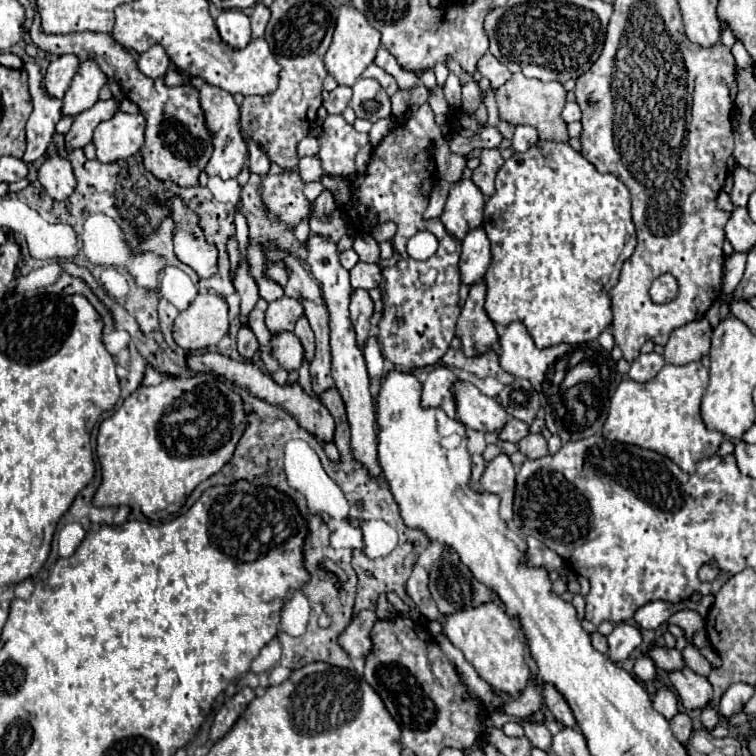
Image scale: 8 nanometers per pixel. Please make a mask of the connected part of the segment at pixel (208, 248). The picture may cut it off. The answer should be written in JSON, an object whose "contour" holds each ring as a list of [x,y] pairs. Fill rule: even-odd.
{"contour":[[[151,194],[151,200],[169,210],[173,220],[173,242],[175,242],[175,256],[191,266],[199,278],[211,278],[217,272],[217,246],[207,242],[203,228],[199,226],[199,216],[179,198],[171,196],[159,202],[157,194]]]}

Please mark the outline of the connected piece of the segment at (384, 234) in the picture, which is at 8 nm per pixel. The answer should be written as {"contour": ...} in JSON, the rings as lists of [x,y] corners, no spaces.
{"contour":[[[385,222],[385,224],[379,224],[379,226],[375,226],[375,228],[371,230],[371,234],[373,234],[373,238],[375,238],[377,242],[383,242],[383,240],[391,240],[391,238],[395,236],[395,232],[397,232],[397,226],[395,226],[393,222]]]}

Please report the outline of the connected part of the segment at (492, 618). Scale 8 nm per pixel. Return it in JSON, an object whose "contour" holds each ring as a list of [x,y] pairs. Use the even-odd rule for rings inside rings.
{"contour":[[[481,604],[479,608],[471,608],[471,610],[461,610],[461,612],[455,612],[451,616],[447,616],[445,620],[445,626],[443,626],[447,638],[453,642],[453,646],[457,646],[463,654],[465,654],[465,660],[477,670],[477,674],[493,688],[497,690],[499,694],[507,694],[507,696],[513,696],[517,698],[527,682],[529,682],[529,666],[525,662],[525,644],[521,640],[521,632],[519,628],[513,624],[513,620],[509,618],[509,614],[497,606],[497,604]]]}

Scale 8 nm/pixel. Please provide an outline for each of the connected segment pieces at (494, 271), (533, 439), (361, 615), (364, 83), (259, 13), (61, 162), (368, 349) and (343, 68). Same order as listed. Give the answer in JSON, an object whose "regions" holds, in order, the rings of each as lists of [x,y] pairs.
{"regions":[[[[539,140],[535,146],[531,146],[523,154],[515,152],[499,168],[499,172],[495,176],[495,194],[485,202],[483,230],[487,232],[487,238],[491,242],[491,264],[485,274],[485,286],[487,286],[485,312],[491,318],[491,322],[495,322],[497,326],[509,326],[511,322],[523,322],[537,348],[549,348],[549,346],[555,346],[561,342],[567,342],[567,344],[589,342],[589,340],[595,340],[605,328],[611,326],[613,314],[611,314],[609,290],[617,284],[621,266],[633,254],[635,244],[637,244],[635,226],[631,222],[631,196],[629,196],[627,186],[619,178],[615,178],[613,174],[597,172],[597,168],[589,160],[585,160],[579,152],[575,152],[569,144]]],[[[527,434],[523,440],[517,442],[517,448],[519,448],[521,454],[525,454],[531,460],[547,454],[547,442],[541,434]]],[[[361,610],[353,616],[353,620],[347,624],[347,628],[337,636],[339,646],[355,658],[365,658],[365,654],[371,650],[369,632],[373,624],[377,622],[375,610]]],[[[361,78],[353,86],[353,98],[351,98],[349,106],[355,110],[355,114],[359,118],[367,118],[371,122],[391,116],[389,96],[379,86],[379,82],[371,80],[371,78]]],[[[257,2],[251,12],[251,32],[253,38],[261,38],[265,32],[265,26],[269,22],[269,8],[263,2]]],[[[53,152],[39,168],[39,182],[53,200],[69,198],[77,186],[71,162],[57,152]]],[[[371,336],[365,344],[365,362],[367,362],[367,374],[369,374],[371,380],[383,376],[385,358],[381,354],[381,348],[379,348],[379,342],[377,342],[375,336]]],[[[345,4],[339,8],[339,16],[337,16],[337,24],[335,24],[335,34],[333,34],[333,42],[329,46],[329,50],[325,52],[325,68],[327,72],[337,80],[337,84],[345,84],[345,86],[353,86],[359,76],[363,74],[363,70],[375,60],[377,48],[381,36],[379,32],[367,22],[367,18],[355,10],[351,4]]]]}

